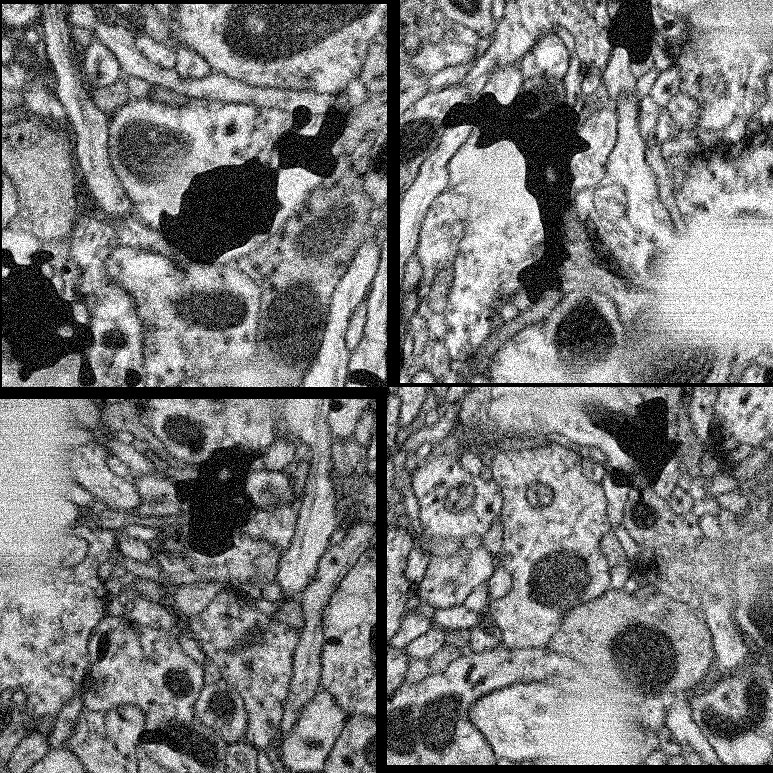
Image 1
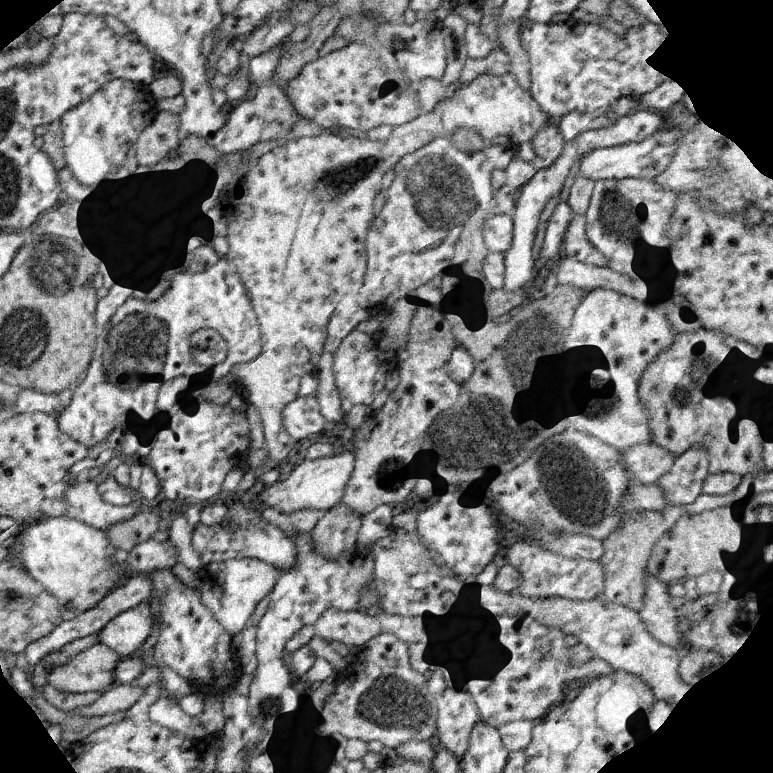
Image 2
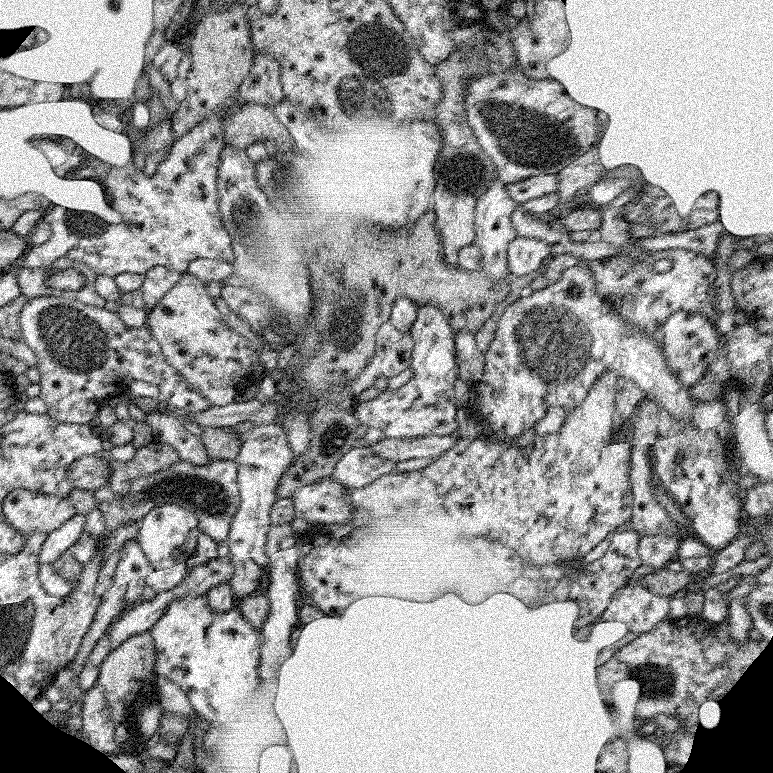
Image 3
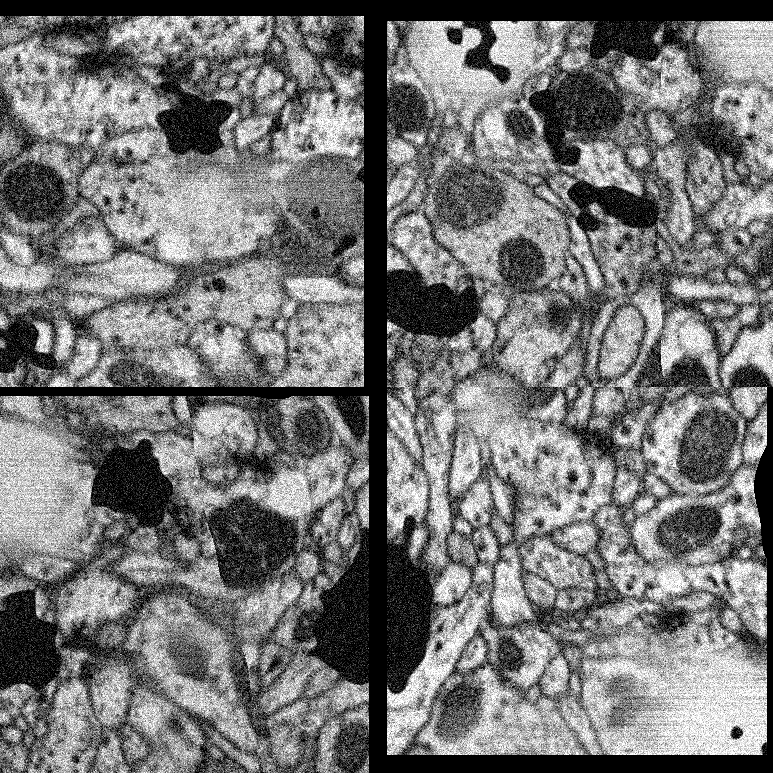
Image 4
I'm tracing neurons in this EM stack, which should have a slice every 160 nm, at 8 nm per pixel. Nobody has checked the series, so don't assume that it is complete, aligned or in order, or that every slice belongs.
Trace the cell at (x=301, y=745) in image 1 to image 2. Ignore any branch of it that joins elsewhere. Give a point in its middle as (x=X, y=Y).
(x=123, y=633)

